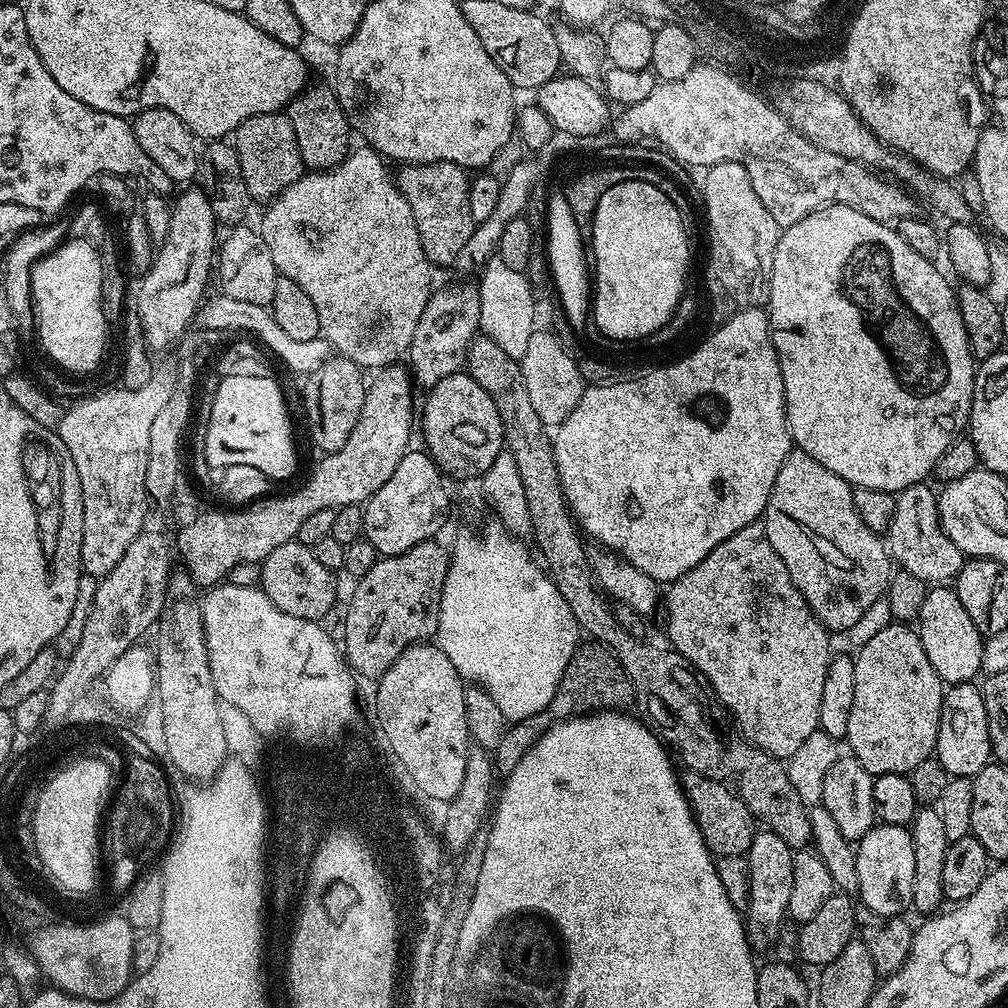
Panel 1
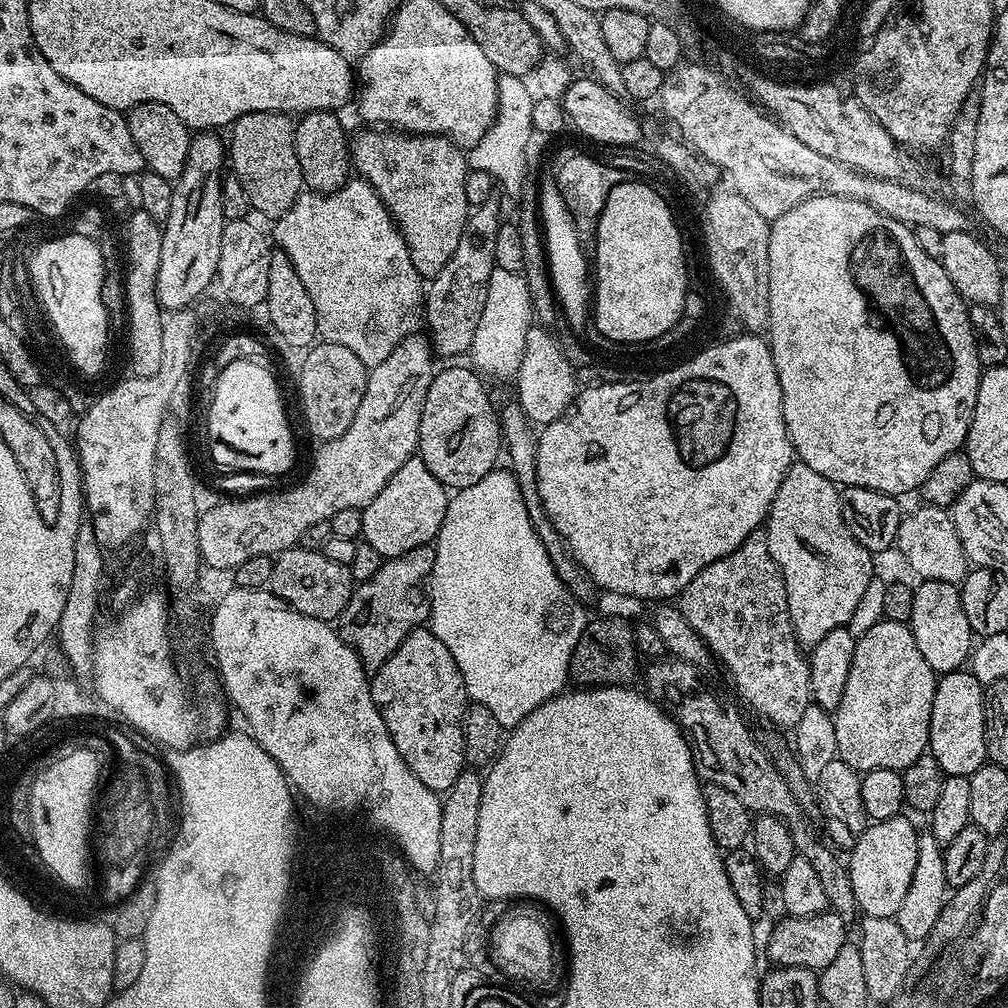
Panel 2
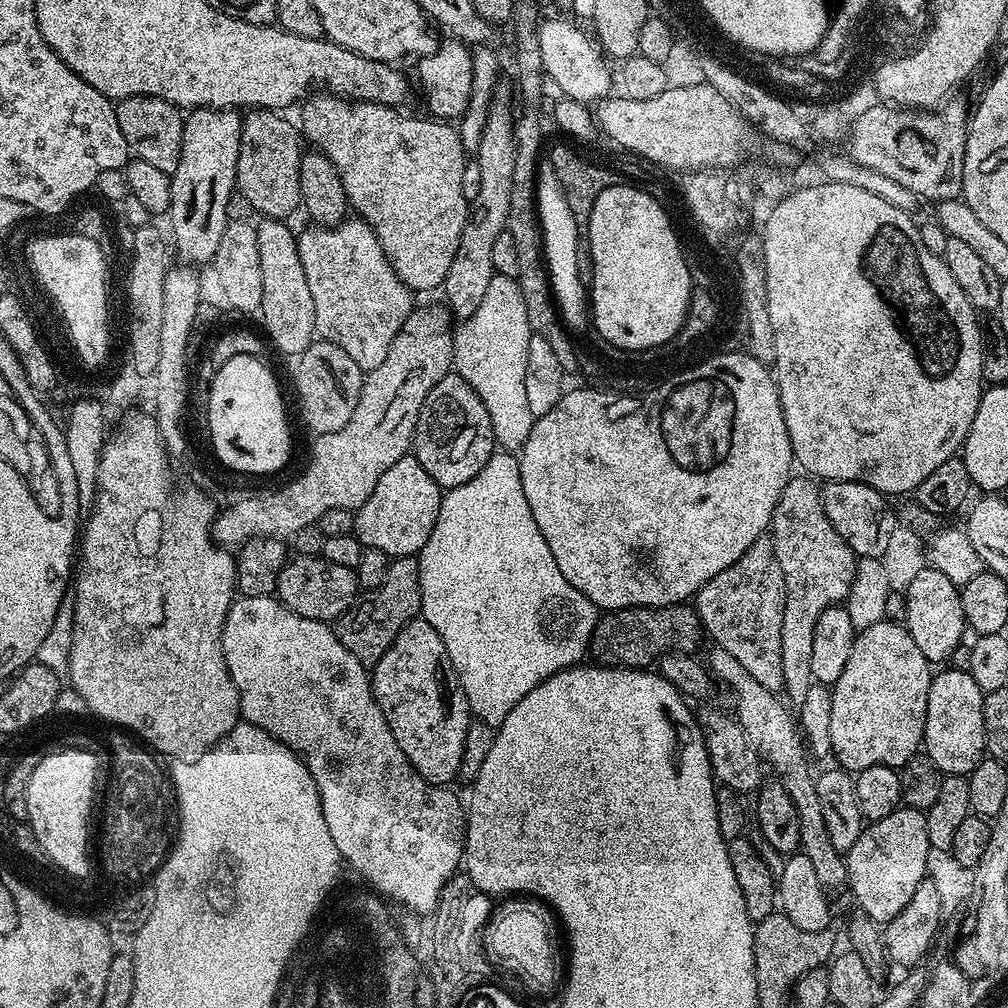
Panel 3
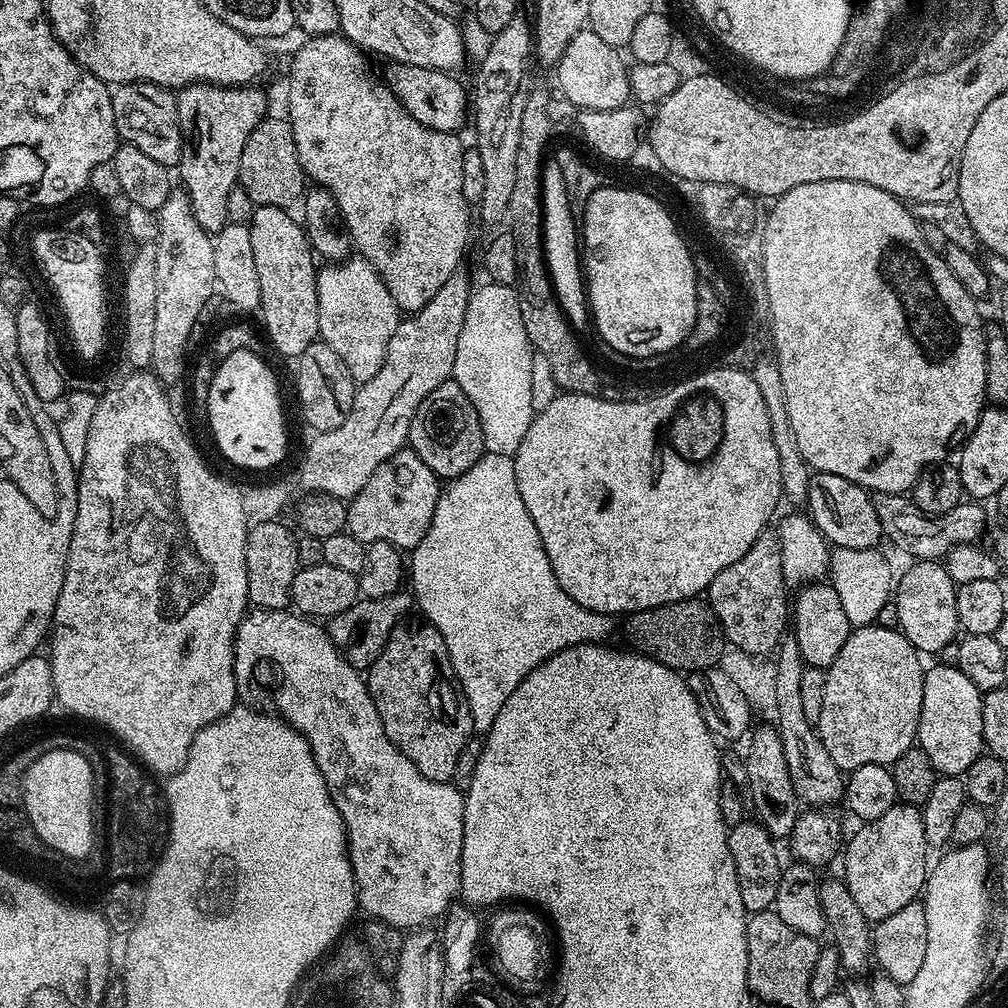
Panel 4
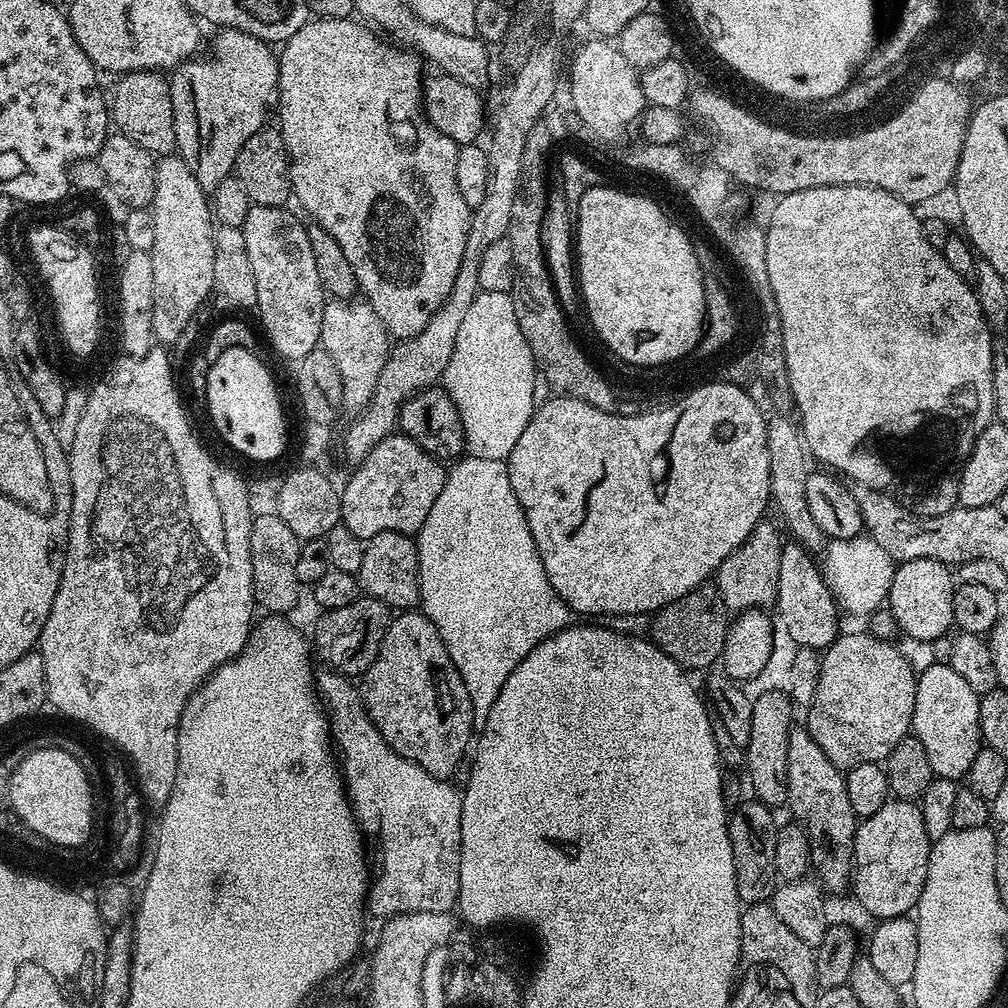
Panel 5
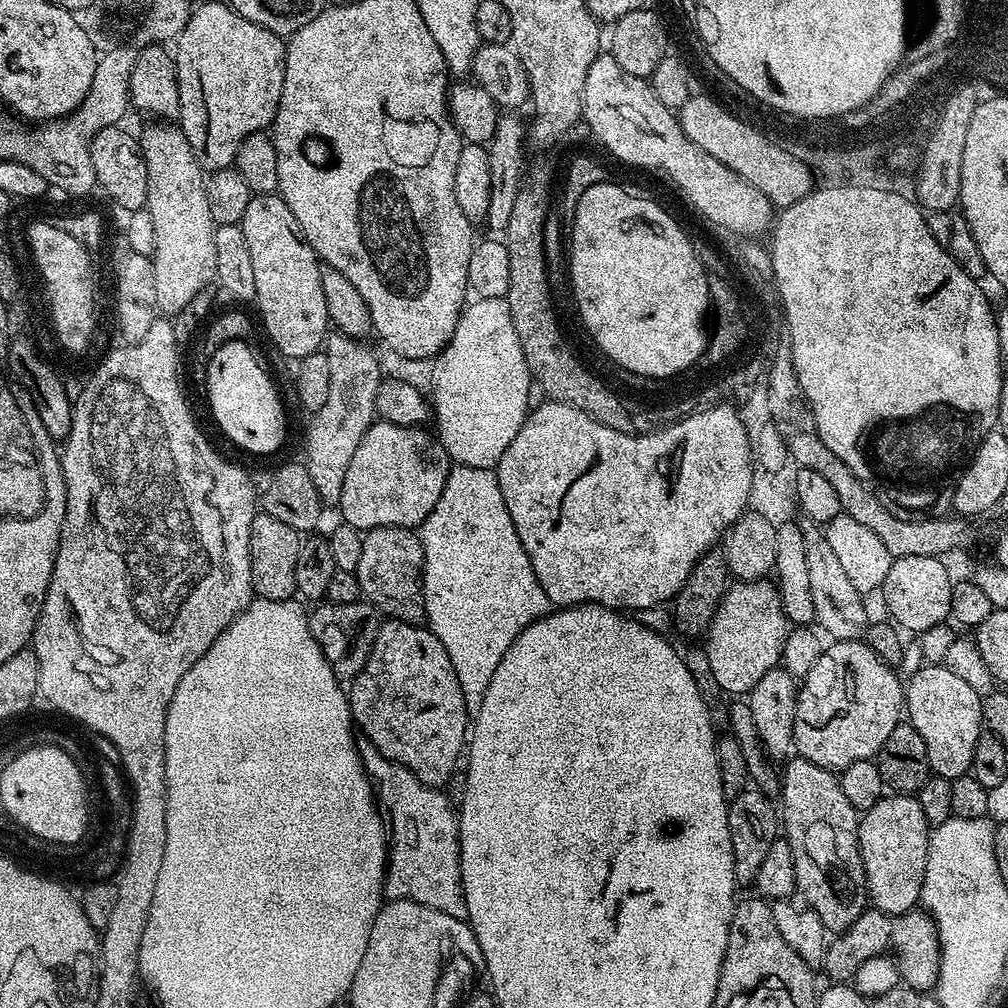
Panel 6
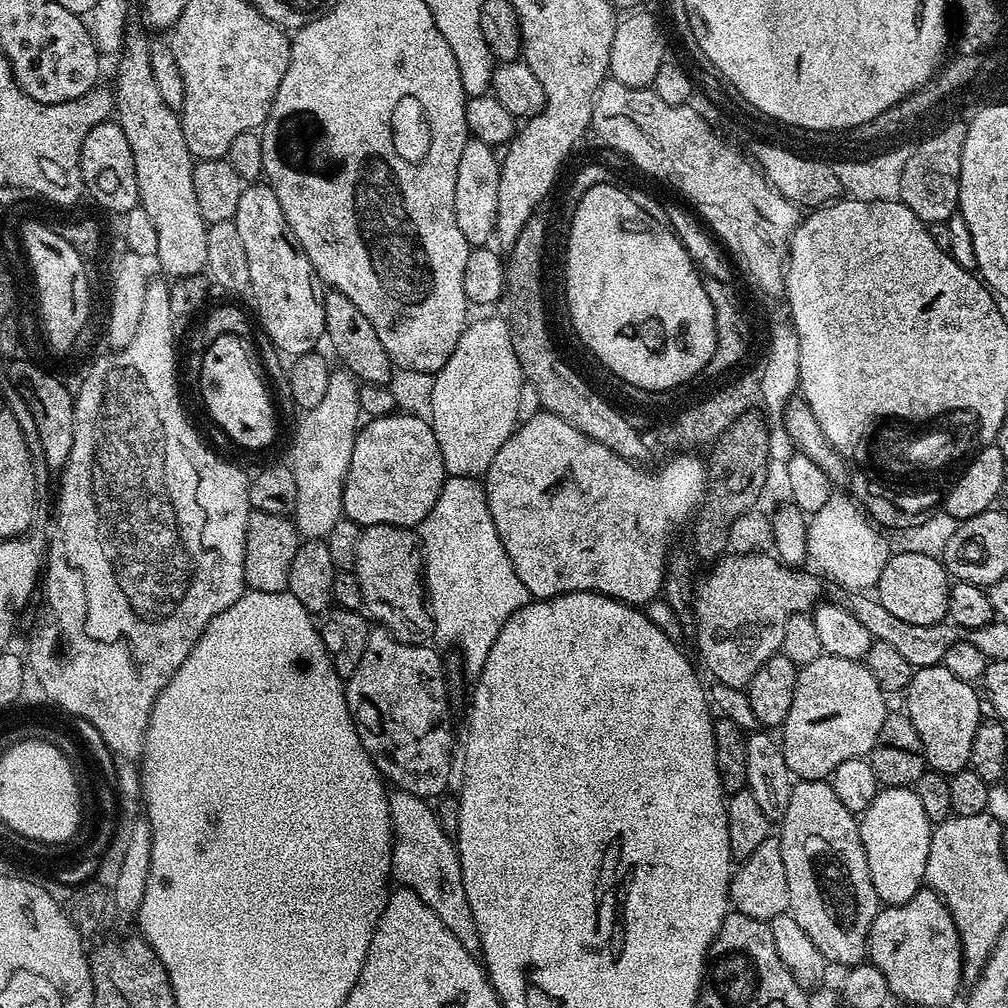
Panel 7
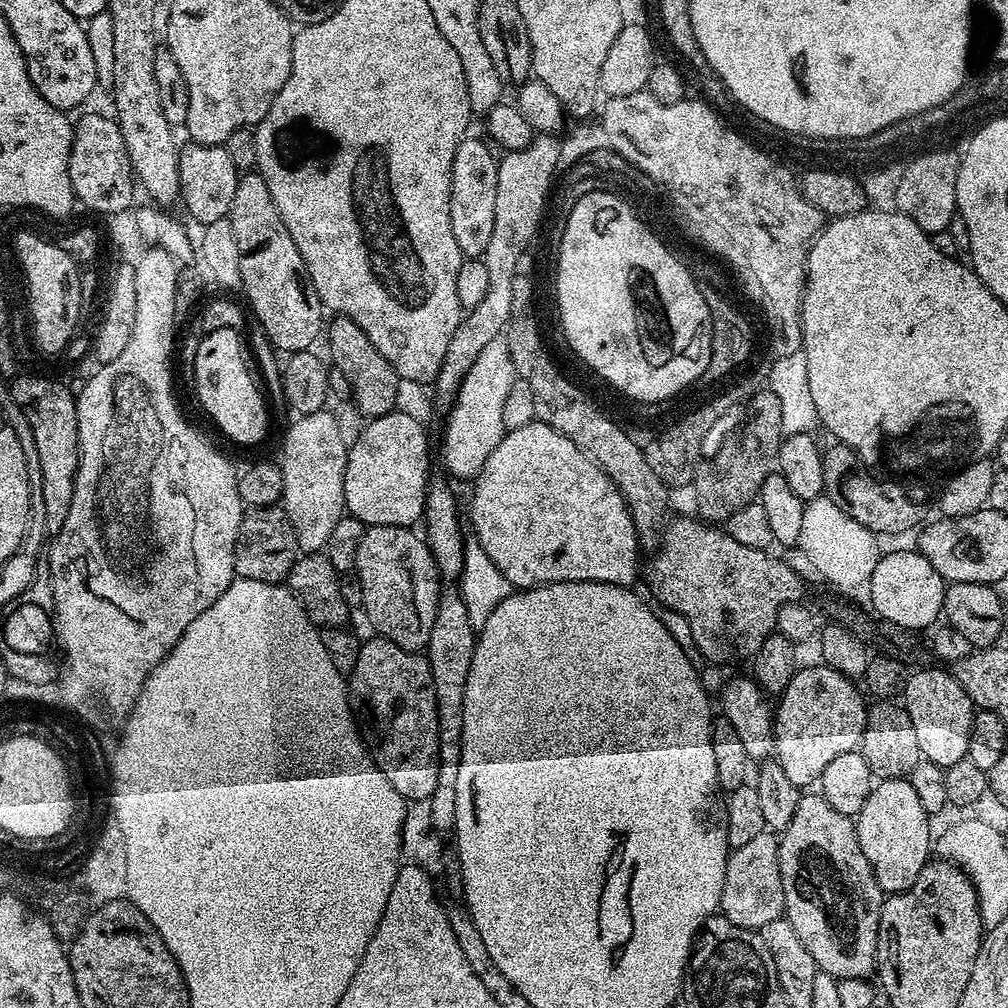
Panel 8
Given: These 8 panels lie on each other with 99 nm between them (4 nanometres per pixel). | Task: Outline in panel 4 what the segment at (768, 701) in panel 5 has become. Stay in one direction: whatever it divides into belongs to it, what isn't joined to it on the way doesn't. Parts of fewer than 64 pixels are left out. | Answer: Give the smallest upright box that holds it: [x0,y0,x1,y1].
[744,727,802,838]

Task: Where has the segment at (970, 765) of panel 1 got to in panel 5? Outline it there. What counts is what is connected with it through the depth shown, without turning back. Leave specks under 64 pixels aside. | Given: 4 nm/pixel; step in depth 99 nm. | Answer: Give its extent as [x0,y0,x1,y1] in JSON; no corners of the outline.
[912,662,982,782]

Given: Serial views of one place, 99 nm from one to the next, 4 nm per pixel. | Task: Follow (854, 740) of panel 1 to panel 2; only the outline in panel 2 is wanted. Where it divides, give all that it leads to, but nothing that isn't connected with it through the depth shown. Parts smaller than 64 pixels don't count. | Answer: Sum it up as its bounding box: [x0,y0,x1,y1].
[834,619,938,774]

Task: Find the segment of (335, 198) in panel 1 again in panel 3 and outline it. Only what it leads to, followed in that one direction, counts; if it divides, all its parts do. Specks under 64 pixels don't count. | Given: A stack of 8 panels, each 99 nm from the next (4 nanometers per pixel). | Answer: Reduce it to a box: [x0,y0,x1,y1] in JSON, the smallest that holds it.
[298,218,414,374]

